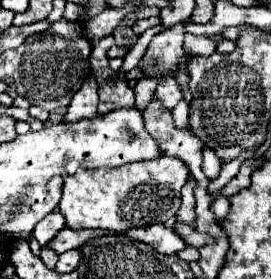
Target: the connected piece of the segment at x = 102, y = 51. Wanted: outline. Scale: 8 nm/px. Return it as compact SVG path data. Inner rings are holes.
M108 35L92 47L92 55L90 55L90 67L96 75L100 95L102 95L100 101L108 101L108 103L100 103L100 107L98 107L100 115L106 115L108 111L114 111L116 105L118 107L134 107L134 91L128 85L126 73L116 73L108 67L106 51L112 45L114 45L114 37Z

